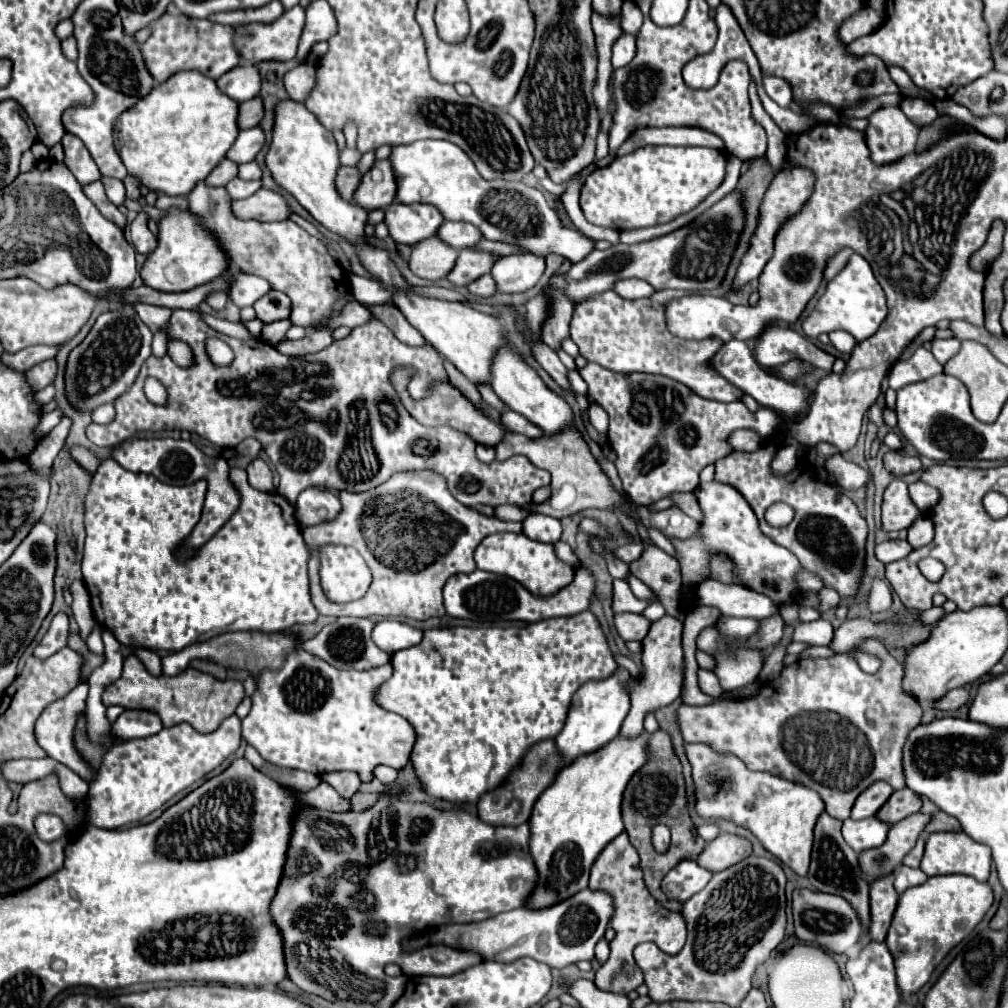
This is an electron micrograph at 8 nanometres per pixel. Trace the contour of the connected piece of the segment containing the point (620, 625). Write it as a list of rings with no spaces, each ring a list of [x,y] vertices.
[[[634,613],[614,615],[614,625],[616,625],[618,635],[624,641],[642,641],[650,629],[650,621],[644,619],[642,615],[634,615]]]

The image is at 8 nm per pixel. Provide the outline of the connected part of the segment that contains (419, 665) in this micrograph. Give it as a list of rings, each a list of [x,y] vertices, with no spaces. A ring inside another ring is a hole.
[[[582,611],[578,615],[572,617],[552,617],[552,619],[544,619],[538,623],[530,623],[526,627],[444,627],[444,629],[430,629],[424,633],[422,643],[396,651],[392,655],[392,667],[394,673],[392,677],[380,687],[378,691],[378,703],[388,709],[394,711],[398,715],[402,715],[416,731],[416,747],[412,749],[412,767],[416,773],[416,779],[422,783],[424,793],[428,793],[430,797],[436,799],[444,799],[450,803],[476,803],[480,799],[480,795],[484,795],[486,791],[492,791],[496,787],[500,787],[506,777],[510,775],[510,771],[520,763],[522,755],[528,751],[528,747],[532,747],[534,743],[542,741],[542,739],[554,739],[566,721],[566,713],[572,701],[572,695],[588,681],[602,681],[610,675],[614,675],[614,671],[618,669],[612,651],[608,649],[606,637],[600,629],[598,619],[590,613],[590,611]]]

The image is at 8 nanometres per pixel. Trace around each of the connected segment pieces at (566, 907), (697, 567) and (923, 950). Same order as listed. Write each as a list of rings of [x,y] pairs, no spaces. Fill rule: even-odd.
[[[580,891],[570,899],[542,909],[514,909],[502,915],[494,915],[482,923],[450,923],[450,927],[436,927],[430,933],[430,943],[444,943],[448,947],[456,947],[460,951],[470,951],[482,957],[482,961],[502,961],[510,963],[520,957],[532,957],[550,967],[562,969],[576,961],[592,961],[594,945],[608,929],[608,919],[612,915],[612,899],[602,891]]]
[[[716,481],[700,483],[696,489],[696,497],[704,515],[698,527],[698,535],[692,535],[690,539],[670,539],[676,549],[676,559],[680,563],[682,585],[686,587],[683,601],[685,607],[682,609],[691,608],[693,606],[690,606],[690,603],[696,603],[692,587],[698,587],[700,583],[710,579],[710,559],[714,559],[714,555],[730,557],[730,561],[734,563],[734,573],[738,575],[738,583],[768,595],[774,605],[798,605],[802,601],[802,591],[794,587],[794,575],[802,571],[802,565],[798,563],[798,557],[792,555],[792,551],[776,545],[760,531],[758,519],[746,499],[738,491],[734,491],[734,487]]]
[[[968,875],[928,877],[926,883],[910,887],[910,891],[904,891],[900,895],[892,925],[888,929],[886,945],[894,955],[898,991],[902,1001],[926,985],[934,967],[982,921],[992,901],[994,895],[990,885],[980,883]]]

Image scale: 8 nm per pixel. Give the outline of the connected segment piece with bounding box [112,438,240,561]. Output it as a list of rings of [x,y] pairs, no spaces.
[[[173,438],[136,439],[136,441],[120,445],[114,451],[112,457],[124,469],[134,471],[134,473],[150,473],[158,481],[168,483],[168,485],[190,485],[190,483],[194,483],[198,479],[208,479],[208,489],[201,519],[194,527],[194,531],[184,539],[184,543],[174,551],[174,557],[178,561],[192,559],[198,553],[198,549],[228,521],[240,505],[239,493],[229,480],[229,468],[226,459],[206,457],[190,441],[182,441],[182,439],[176,441]]]

